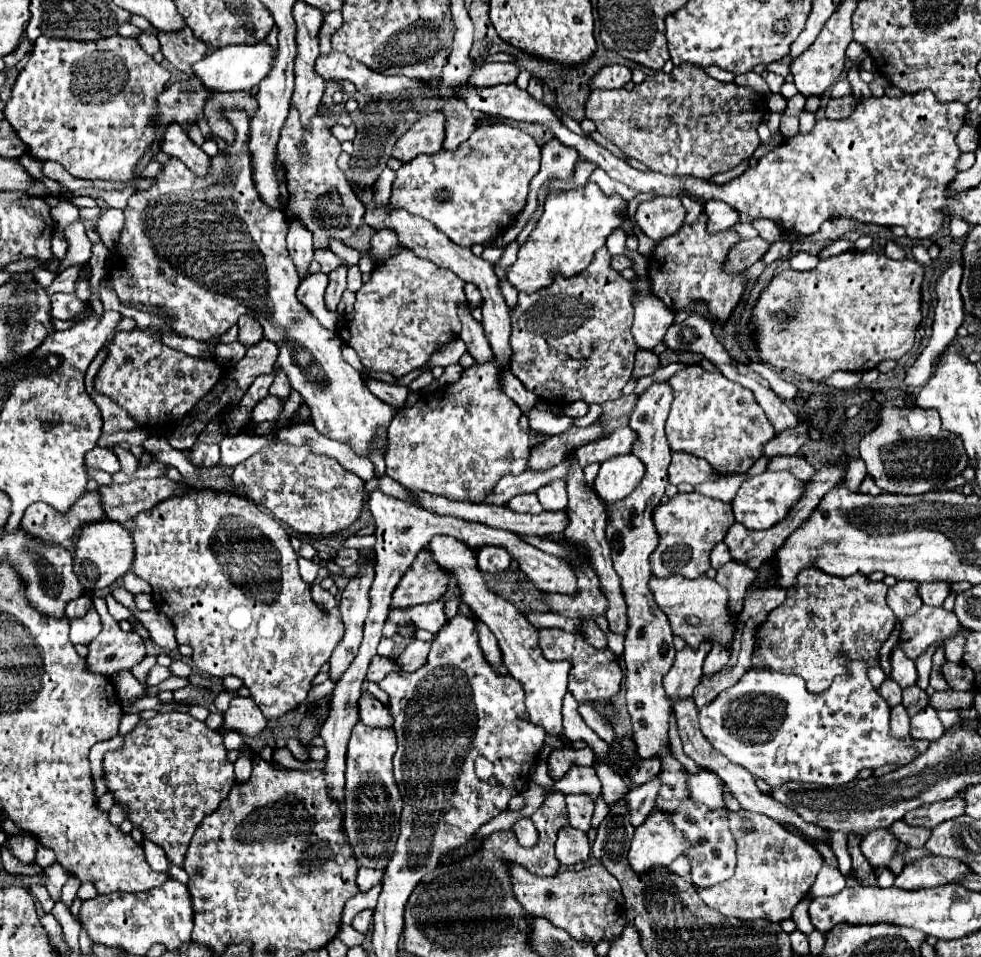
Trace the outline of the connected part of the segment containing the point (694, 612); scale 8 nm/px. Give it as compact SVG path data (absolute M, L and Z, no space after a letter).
M673 575L671 579L651 577L649 589L655 597L655 603L669 617L673 633L683 637L685 643L693 651L697 651L703 641L717 643L717 645L725 647L727 651L733 649L733 639L737 633L739 619L737 619L737 613L733 613L729 607L727 591L721 585L717 585L713 579L709 579L705 575L701 575L697 579L685 579L681 575Z

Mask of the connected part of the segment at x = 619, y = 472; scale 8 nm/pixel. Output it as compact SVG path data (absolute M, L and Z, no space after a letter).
M619 455L605 463L595 479L595 491L607 503L615 503L629 495L641 483L645 465L635 455Z

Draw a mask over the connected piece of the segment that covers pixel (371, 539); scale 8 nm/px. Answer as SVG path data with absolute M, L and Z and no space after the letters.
M356 535L350 536L345 540L344 547L348 549L356 549L358 551L364 549L372 549L375 545L375 536L374 535L366 535L363 537L359 537Z

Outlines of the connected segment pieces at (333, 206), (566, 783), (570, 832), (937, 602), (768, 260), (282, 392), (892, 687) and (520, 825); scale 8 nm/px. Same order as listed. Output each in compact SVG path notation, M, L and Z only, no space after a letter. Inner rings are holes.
M293 111L289 113L277 145L277 179L281 181L281 203L283 211L297 211L297 215L301 215L305 227L313 231L315 247L327 247L331 237L345 241L363 221L363 203L357 199L343 171L337 167L339 153L341 143L331 135L319 117L313 119L309 131L305 131L297 115L293 115ZM297 139L305 139L309 163L301 163L301 159L297 159Z
M573 765L557 781L555 787L557 787L557 791L565 791L565 793L589 793L593 797L593 801L601 793L601 783L595 775L595 769L593 767L581 767L581 765Z
M565 825L565 829L559 831L555 843L555 855L563 865L585 863L589 859L589 851L591 851L591 843L585 831L575 829L571 825Z
M925 583L925 585L919 585L917 593L919 593L923 605L941 607L945 597L949 595L949 583Z
M776 241L771 245L761 260L766 265L771 264L778 259L786 257L789 254L790 250L791 244L782 241Z
M275 367L273 375L275 375L275 381L273 381L273 385L271 385L269 393L273 393L273 395L275 395L275 397L279 397L279 399L287 399L287 397L289 397L291 387L289 387L289 379L287 379L285 371L283 371L283 369L279 369L279 367Z
M891 677L883 681L883 685L879 687L879 695L889 703L889 707L895 707L901 703L901 687Z
M529 817L519 819L519 821L513 825L513 831L515 831L515 835L517 835L519 845L523 845L523 847L533 847L533 845L537 843L537 839L539 839L537 829L535 829L535 825L531 823Z

